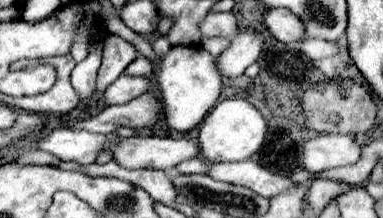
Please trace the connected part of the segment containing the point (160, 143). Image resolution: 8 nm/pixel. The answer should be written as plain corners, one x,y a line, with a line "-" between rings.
124,138
122,144
110,148
114,160
124,168
158,168
168,170
184,160
200,156
196,140
188,138

